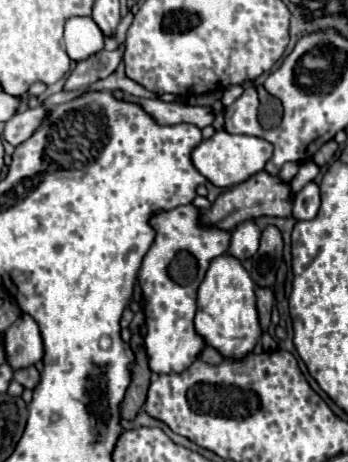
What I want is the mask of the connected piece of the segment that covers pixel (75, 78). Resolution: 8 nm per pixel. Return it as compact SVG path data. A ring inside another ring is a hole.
M120 44L114 52L102 50L94 56L90 56L88 60L78 62L76 68L68 76L64 90L78 90L78 88L90 86L90 84L110 76L118 68L118 62L122 60L122 50L124 50L124 44Z

